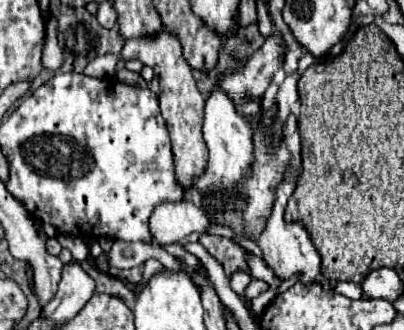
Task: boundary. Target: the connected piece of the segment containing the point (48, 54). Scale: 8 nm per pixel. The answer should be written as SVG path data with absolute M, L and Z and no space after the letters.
M50 17L46 23L46 45L42 53L42 65L52 71L56 71L62 65L62 51L56 41L56 19L54 17Z

